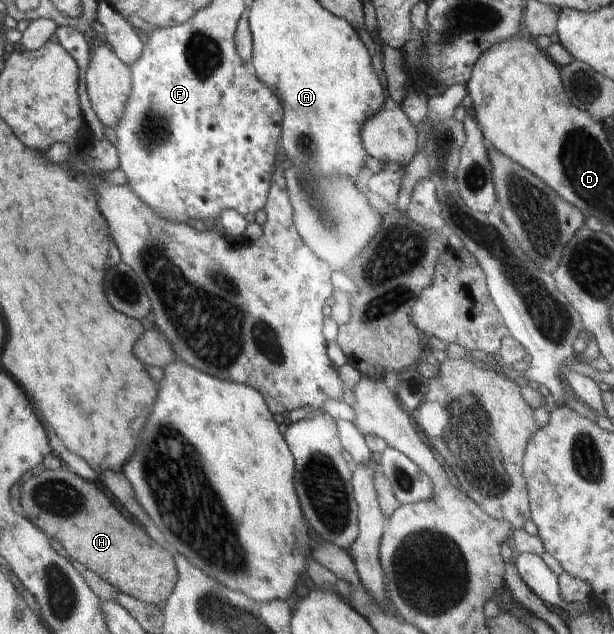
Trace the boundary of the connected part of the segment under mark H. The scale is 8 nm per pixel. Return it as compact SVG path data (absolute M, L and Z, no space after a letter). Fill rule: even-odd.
M66 467L58 471L46 469L26 479L20 489L20 505L26 519L48 537L56 539L88 571L94 571L118 587L122 594L149 604L166 601L170 595L177 580L170 553L154 541L148 543L150 537L144 533L144 529L126 519L94 483L80 479ZM108 511L110 516L106 515Z

